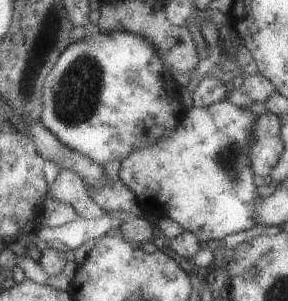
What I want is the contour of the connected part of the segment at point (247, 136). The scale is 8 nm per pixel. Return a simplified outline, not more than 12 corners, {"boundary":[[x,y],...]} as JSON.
{"boundary":[[192,108],[121,178],[205,246],[259,223],[259,119]]}

